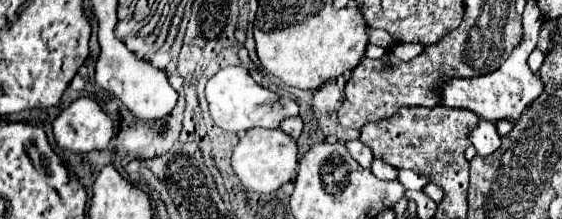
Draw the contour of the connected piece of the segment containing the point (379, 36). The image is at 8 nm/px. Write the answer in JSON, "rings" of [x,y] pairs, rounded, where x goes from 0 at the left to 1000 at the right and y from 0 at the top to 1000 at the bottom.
{"rings":[[[657,128],[657,192],[660,192],[660,201],[674,201],[674,210],[681,210],[681,219],[689,219],[689,228],[696,228],[696,219],[703,210],[703,183],[699,183],[689,146],[681,146],[681,137],[664,137],[664,128]]]}

